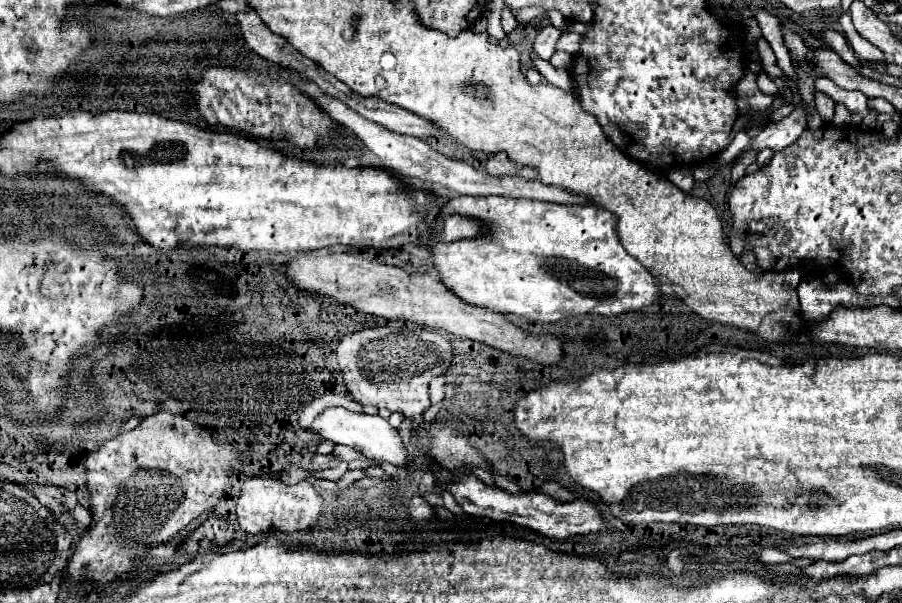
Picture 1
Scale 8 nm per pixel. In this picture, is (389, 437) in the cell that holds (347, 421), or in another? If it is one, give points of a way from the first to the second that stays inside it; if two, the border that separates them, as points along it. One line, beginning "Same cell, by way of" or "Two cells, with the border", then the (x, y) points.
Same cell, by way of (368, 430)

